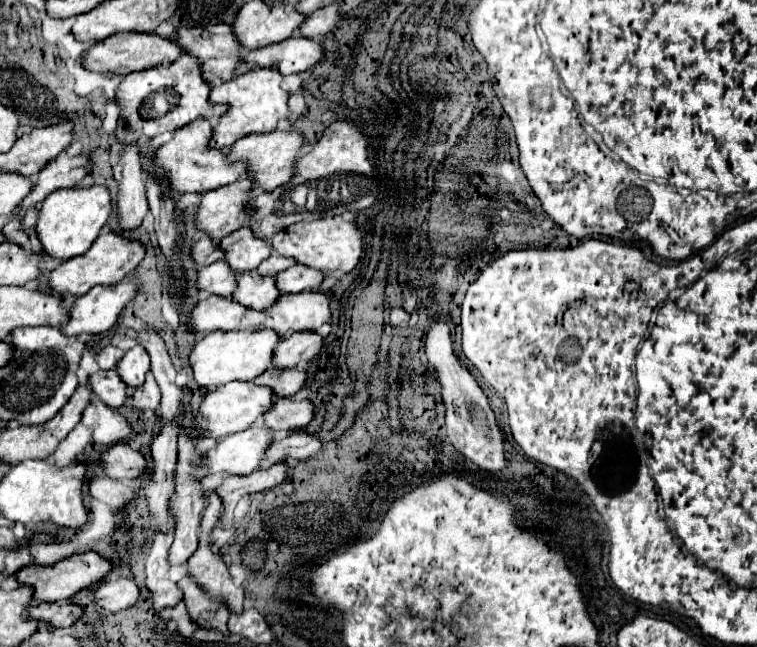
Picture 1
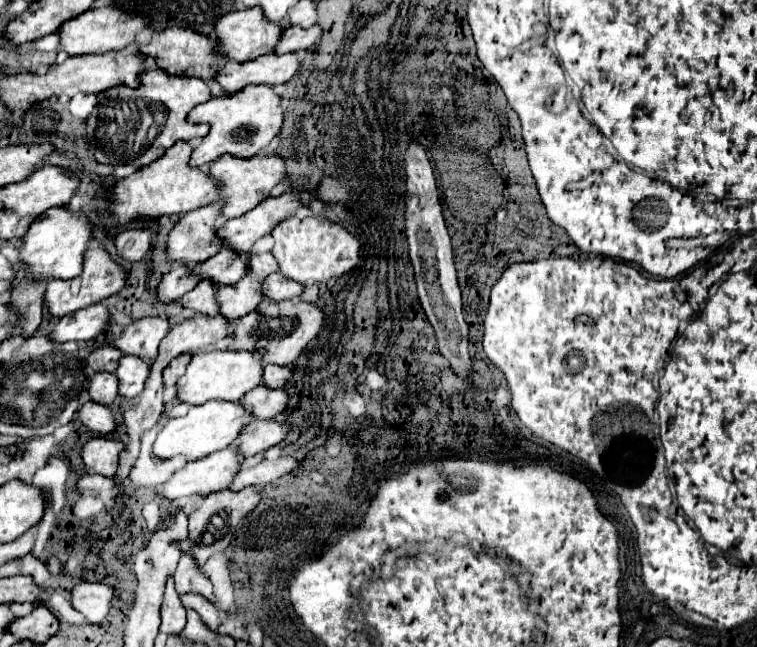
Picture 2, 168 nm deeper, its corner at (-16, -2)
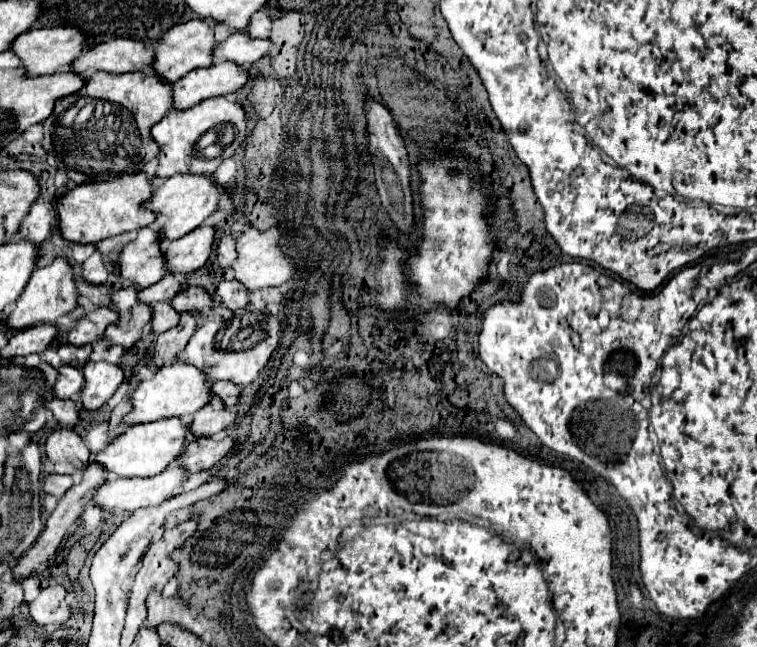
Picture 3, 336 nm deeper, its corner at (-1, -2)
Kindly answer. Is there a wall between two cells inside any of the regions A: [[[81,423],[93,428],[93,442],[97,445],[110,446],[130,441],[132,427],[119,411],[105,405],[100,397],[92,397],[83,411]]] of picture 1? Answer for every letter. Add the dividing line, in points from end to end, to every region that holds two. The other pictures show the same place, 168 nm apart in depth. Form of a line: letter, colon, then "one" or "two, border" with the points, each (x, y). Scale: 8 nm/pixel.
A: one

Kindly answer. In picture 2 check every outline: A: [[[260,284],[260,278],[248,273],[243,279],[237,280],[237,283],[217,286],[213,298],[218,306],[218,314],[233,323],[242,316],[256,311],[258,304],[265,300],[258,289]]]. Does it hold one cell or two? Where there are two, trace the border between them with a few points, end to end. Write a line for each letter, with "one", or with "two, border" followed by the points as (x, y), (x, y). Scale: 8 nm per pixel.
A: one

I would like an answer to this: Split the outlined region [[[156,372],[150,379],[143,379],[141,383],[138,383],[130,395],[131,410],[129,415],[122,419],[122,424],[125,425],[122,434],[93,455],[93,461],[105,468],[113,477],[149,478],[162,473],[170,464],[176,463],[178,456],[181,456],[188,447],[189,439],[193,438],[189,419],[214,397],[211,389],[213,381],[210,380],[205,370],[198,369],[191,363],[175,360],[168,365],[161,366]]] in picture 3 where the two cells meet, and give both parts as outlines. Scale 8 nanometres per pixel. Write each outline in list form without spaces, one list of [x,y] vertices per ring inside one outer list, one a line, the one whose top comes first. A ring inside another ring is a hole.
[[[175,360],[168,365],[158,368],[155,375],[150,379],[143,379],[130,395],[131,410],[129,415],[122,419],[125,427],[136,424],[156,422],[160,419],[181,417],[184,420],[194,416],[214,397],[212,380],[205,370],[198,369],[191,363]]]
[[[181,417],[160,419],[156,422],[136,424],[123,429],[111,444],[94,453],[93,461],[110,472],[113,477],[149,478],[165,471],[170,464],[178,461],[185,452],[189,439],[193,438],[190,422]]]

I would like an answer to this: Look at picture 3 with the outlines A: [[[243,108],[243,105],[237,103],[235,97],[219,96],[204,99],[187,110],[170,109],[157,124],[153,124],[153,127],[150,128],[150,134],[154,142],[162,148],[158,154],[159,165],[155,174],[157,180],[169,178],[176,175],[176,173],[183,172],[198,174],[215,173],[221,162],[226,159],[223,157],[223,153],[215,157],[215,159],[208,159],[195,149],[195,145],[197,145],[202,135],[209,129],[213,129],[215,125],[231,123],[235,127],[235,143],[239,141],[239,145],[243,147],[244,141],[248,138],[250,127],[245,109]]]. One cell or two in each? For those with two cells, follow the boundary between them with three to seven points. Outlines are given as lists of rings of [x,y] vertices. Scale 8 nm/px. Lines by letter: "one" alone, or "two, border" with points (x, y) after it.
A: one

